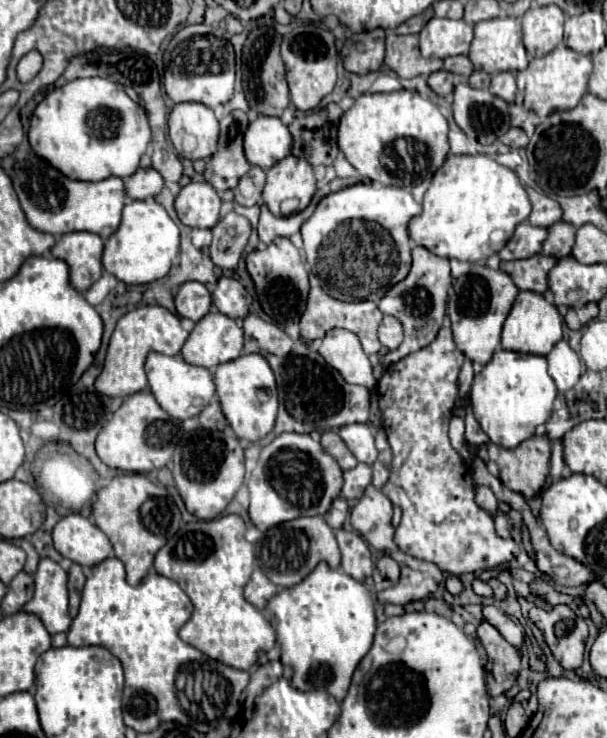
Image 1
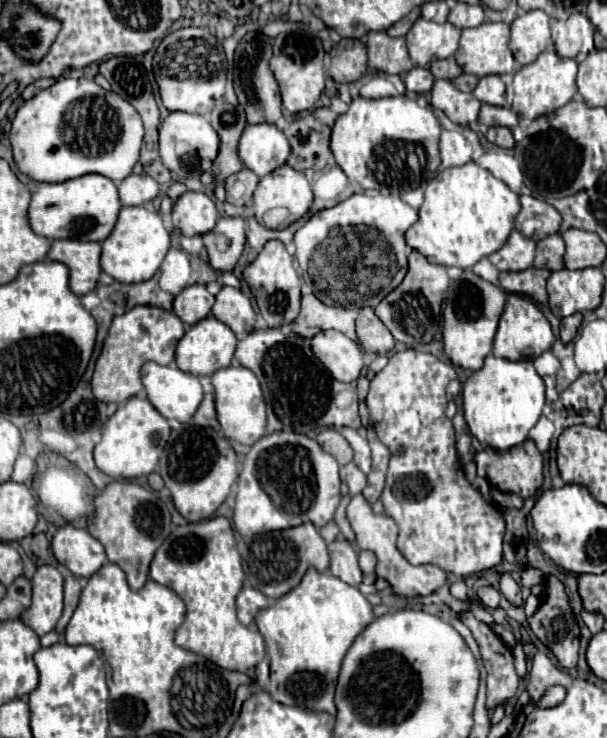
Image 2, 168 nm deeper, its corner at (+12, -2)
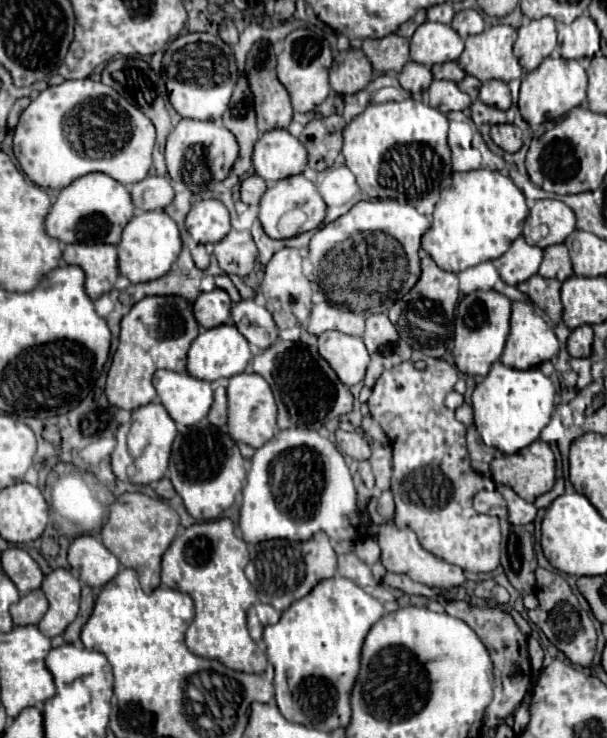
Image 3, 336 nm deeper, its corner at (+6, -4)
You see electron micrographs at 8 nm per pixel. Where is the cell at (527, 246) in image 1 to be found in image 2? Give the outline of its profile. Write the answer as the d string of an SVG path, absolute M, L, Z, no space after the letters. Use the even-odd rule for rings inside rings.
M514 230L506 244L488 258L500 272L520 272L532 266L534 248L536 248L534 240L528 240L526 236Z

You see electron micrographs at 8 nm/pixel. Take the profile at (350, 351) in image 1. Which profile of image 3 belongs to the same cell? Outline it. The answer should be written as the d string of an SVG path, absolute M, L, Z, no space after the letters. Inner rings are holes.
M324 332L318 336L318 352L346 386L354 386L364 380L370 356L362 338L342 332Z

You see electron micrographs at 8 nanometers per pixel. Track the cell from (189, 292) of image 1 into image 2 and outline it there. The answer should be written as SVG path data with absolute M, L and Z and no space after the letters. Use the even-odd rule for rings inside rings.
M194 284L184 288L176 300L174 300L174 314L184 322L184 324L196 324L204 320L214 304L214 296L206 290L206 286Z

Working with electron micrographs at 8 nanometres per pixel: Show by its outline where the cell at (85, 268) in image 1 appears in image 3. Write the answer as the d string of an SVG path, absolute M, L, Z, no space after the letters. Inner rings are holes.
M68 244L64 262L76 264L86 274L86 294L96 300L114 288L118 278L118 256L112 244Z

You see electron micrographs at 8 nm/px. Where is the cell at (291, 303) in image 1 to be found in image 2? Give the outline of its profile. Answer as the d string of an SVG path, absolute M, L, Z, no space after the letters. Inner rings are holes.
M270 240L264 250L256 256L252 264L244 270L244 280L248 282L258 310L262 318L268 322L270 328L280 328L286 324L292 324L300 312L300 276L294 270L292 256L286 252L286 246L280 240Z

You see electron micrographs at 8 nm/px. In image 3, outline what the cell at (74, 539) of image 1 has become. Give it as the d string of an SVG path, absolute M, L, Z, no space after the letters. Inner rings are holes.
M78 536L68 548L68 562L80 574L80 582L92 588L102 588L120 568L118 558L94 536Z

